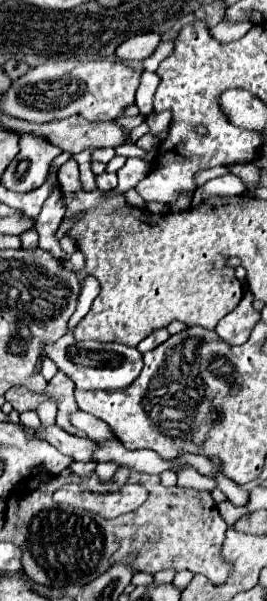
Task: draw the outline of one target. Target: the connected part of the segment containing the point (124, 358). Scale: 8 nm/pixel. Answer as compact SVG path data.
M69 335L47 345L47 359L51 359L59 371L63 371L79 389L125 389L135 381L143 369L141 353L135 347L121 343L99 341L75 341Z

